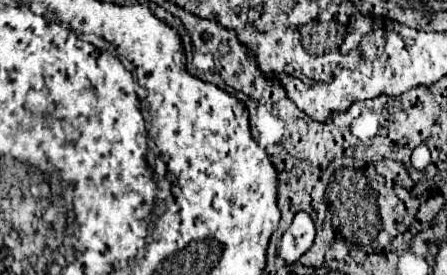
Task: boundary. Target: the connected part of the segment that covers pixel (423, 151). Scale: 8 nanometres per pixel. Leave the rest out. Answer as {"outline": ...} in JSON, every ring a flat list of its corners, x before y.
{"outline":[[425,145,417,147,413,153,411,153,411,163,415,169,425,169,429,163,431,163,431,157,429,157,429,149]]}

